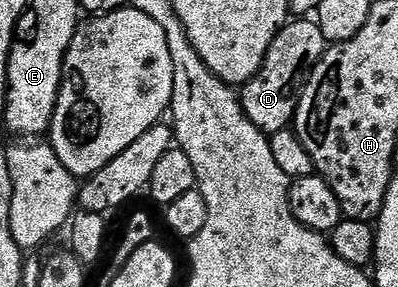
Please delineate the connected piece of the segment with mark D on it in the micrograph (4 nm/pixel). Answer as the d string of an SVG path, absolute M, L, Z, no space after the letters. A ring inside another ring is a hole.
M292 20L276 33L266 52L262 68L250 81L244 83L238 94L246 116L259 130L271 136L274 132L287 130L293 125L298 91L306 75L324 55L325 49L322 28L316 20Z

